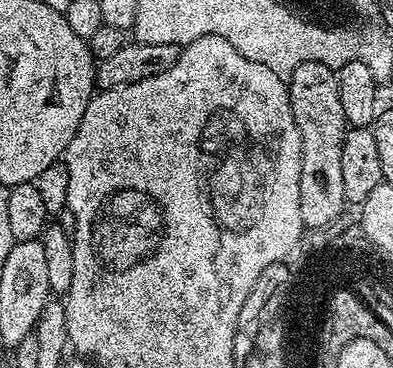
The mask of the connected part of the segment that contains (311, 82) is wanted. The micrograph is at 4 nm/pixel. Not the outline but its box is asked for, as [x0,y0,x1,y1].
[287,62,347,225]

